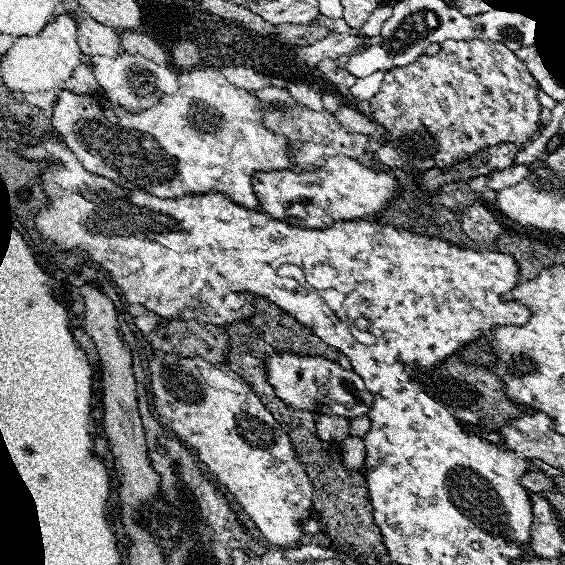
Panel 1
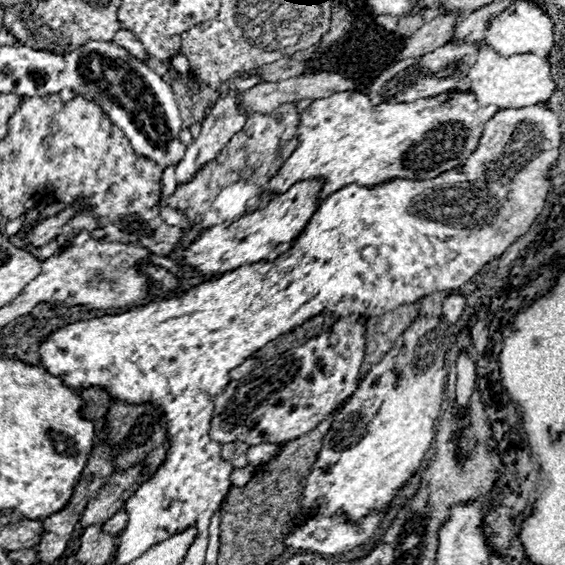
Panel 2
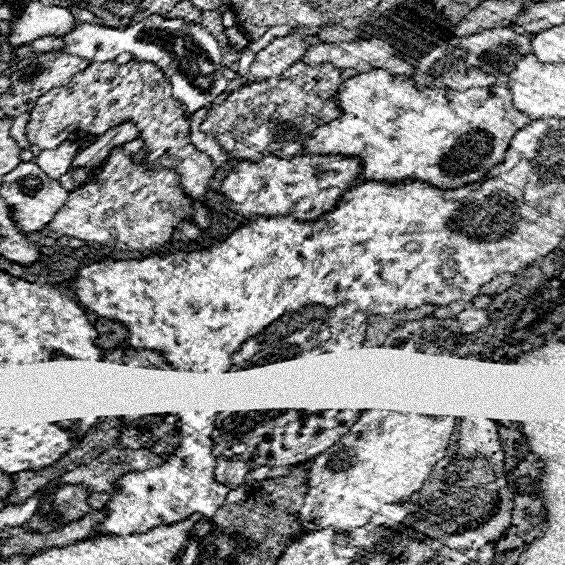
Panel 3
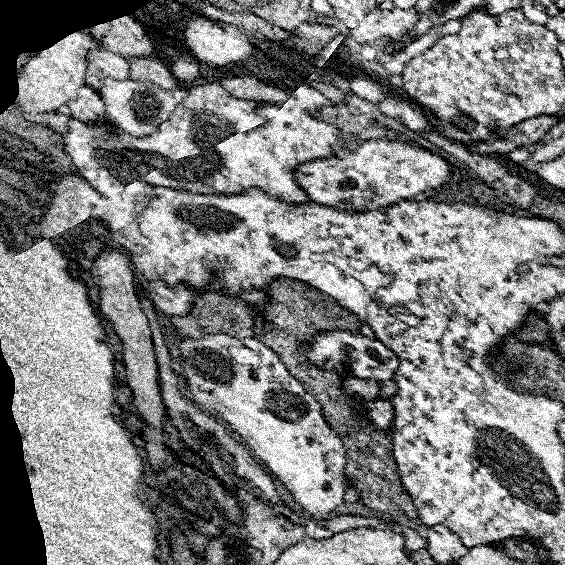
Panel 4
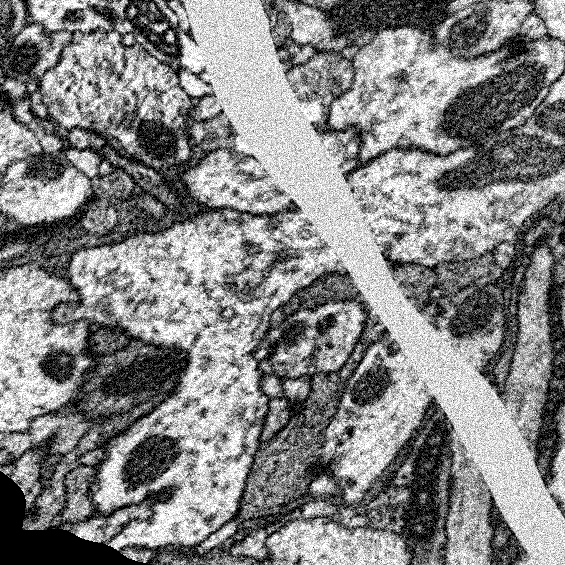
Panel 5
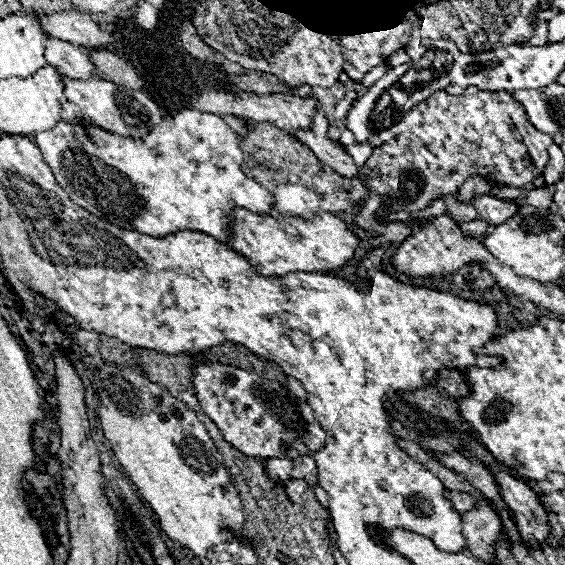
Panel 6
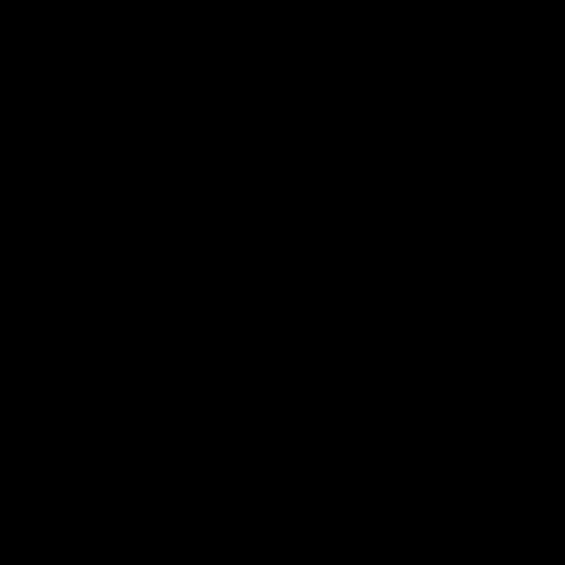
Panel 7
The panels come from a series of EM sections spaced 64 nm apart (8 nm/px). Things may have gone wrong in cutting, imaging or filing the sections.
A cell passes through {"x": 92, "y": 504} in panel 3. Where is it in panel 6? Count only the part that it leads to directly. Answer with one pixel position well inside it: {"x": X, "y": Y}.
{"x": 463, "y": 502}

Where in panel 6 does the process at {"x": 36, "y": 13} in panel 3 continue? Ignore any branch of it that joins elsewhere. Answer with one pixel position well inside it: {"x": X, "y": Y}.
{"x": 560, "y": 27}

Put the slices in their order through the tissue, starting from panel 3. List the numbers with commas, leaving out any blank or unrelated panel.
3, 2, 6, 5, 1, 4

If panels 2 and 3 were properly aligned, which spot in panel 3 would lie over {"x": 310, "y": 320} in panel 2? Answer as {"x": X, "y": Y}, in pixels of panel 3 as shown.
{"x": 307, "y": 313}

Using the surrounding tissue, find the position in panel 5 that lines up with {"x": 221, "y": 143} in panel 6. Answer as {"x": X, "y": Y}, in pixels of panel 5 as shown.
{"x": 375, "y": 57}

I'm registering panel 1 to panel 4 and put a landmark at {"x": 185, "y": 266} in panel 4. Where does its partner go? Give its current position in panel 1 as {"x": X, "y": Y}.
{"x": 169, "y": 291}

